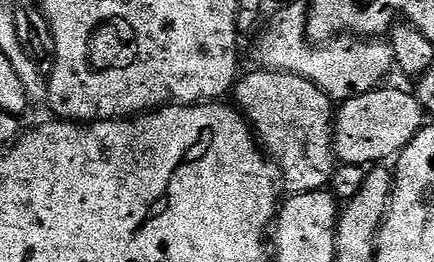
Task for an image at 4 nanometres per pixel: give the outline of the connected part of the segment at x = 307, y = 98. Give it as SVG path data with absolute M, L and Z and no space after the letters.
M254 68L236 83L237 109L246 116L263 151L274 163L287 195L327 189L336 169L335 103L316 84L279 70Z

